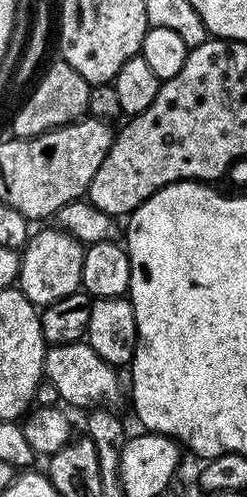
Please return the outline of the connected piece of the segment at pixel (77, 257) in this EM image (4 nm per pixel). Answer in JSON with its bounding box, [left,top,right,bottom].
[16,226,86,308]

